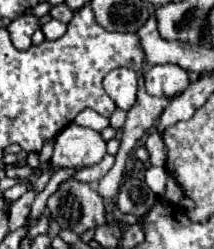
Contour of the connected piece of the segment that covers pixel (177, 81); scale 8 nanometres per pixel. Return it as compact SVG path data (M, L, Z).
M160 64L152 66L144 74L144 86L150 96L166 96L174 98L176 94L188 88L188 72L174 64Z

